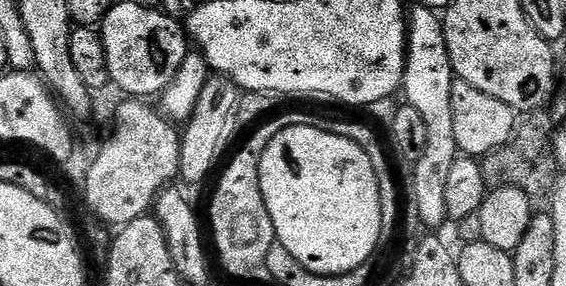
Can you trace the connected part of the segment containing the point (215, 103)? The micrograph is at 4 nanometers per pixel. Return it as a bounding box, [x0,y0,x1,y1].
[179,76,238,184]

